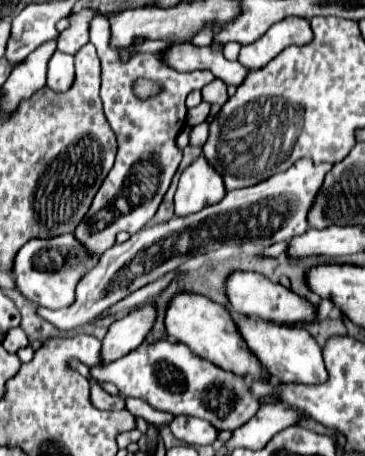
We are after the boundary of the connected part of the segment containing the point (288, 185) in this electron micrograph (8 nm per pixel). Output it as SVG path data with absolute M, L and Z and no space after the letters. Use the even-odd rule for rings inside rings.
M300 159L288 171L278 173L258 185L226 193L226 197L220 203L210 205L200 213L188 217L174 217L164 225L144 227L138 233L134 233L126 243L108 249L100 257L98 265L82 277L82 281L76 287L74 305L56 311L38 307L36 315L52 323L60 331L70 331L92 321L98 313L118 303L132 291L178 269L192 257L214 251L218 243L270 247L274 243L282 243L296 235L302 235L308 229L306 223L308 209L328 171L330 171L328 163L314 165L310 159Z

